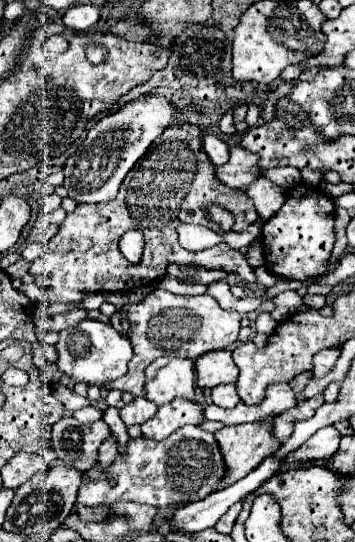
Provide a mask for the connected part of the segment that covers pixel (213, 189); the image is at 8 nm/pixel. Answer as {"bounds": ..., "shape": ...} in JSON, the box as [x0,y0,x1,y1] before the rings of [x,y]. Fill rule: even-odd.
{"bounds":[31,150,259,304],"shape":[[[165,150],[165,154],[161,154],[161,156],[145,156],[145,172],[129,172],[129,178],[125,178],[125,180],[123,180],[121,190],[119,190],[119,196],[117,196],[115,200],[109,200],[109,202],[103,202],[103,204],[85,204],[85,214],[77,214],[75,224],[71,224],[71,230],[65,230],[65,224],[61,224],[61,226],[59,226],[59,232],[55,234],[53,242],[51,242],[51,244],[47,246],[47,250],[45,250],[45,252],[43,252],[43,254],[41,254],[41,256],[33,262],[33,266],[31,266],[31,274],[35,276],[37,286],[39,286],[39,288],[43,288],[47,302],[63,302],[63,304],[69,304],[69,302],[81,302],[83,294],[87,294],[87,292],[101,292],[101,294],[105,294],[105,292],[131,292],[131,290],[135,290],[135,288],[139,288],[139,286],[145,286],[145,284],[155,282],[157,278],[163,278],[163,276],[161,276],[161,268],[163,268],[163,274],[165,274],[165,268],[167,268],[169,264],[179,264],[179,266],[195,266],[195,268],[205,268],[205,270],[225,270],[225,272],[239,274],[239,276],[241,276],[243,280],[247,280],[249,284],[255,284],[255,282],[251,282],[251,280],[253,280],[253,268],[249,266],[247,258],[245,258],[239,250],[233,250],[233,248],[229,248],[229,246],[213,246],[213,248],[203,250],[203,252],[189,252],[189,250],[185,250],[185,248],[181,248],[181,246],[179,246],[179,242],[177,242],[177,230],[175,230],[175,228],[177,228],[181,222],[201,224],[201,226],[213,228],[215,232],[221,232],[221,228],[219,228],[219,226],[215,226],[213,222],[209,222],[209,220],[205,218],[205,214],[201,212],[201,208],[203,208],[203,204],[205,204],[205,202],[219,202],[219,204],[223,204],[229,212],[233,212],[233,216],[235,216],[235,218],[243,218],[243,228],[247,228],[249,224],[253,224],[253,222],[259,218],[259,216],[257,216],[257,212],[255,212],[253,202],[247,198],[247,194],[245,194],[245,192],[235,190],[235,188],[229,188],[229,186],[225,186],[223,182],[219,182],[219,180],[217,180],[217,176],[215,176],[215,166],[209,162],[209,158],[179,158],[179,152],[175,152],[175,150]],[[127,230],[139,230],[139,232],[143,232],[143,238],[145,238],[145,250],[143,250],[143,256],[141,256],[141,262],[139,262],[139,264],[131,264],[131,262],[129,262],[129,260],[121,254],[121,250],[119,250],[119,240],[121,240],[121,236],[123,236]]]}

